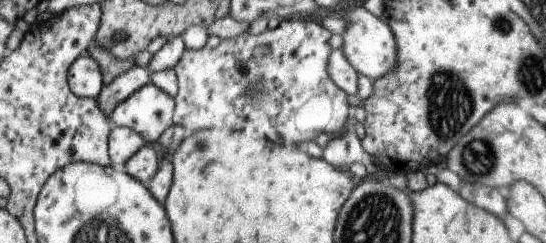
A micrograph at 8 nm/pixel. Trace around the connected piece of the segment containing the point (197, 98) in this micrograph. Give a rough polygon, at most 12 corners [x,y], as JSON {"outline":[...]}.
{"outline":[[294,18],[175,66],[173,123],[347,132],[332,34]]}

